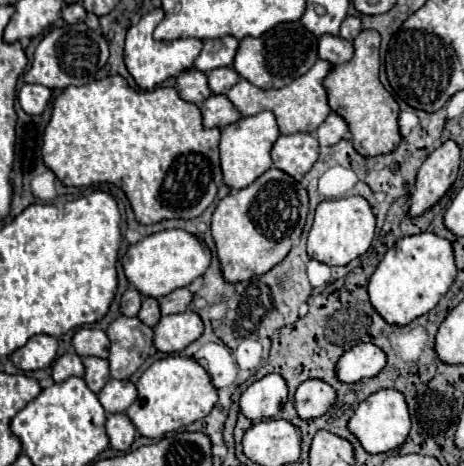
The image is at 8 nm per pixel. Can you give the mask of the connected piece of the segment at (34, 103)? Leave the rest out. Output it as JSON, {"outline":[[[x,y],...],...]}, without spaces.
{"outline":[[[24,84],[22,90],[20,90],[20,94],[18,94],[22,110],[26,114],[32,114],[32,116],[42,114],[46,110],[50,98],[52,98],[50,88],[42,86],[42,84]]]}

